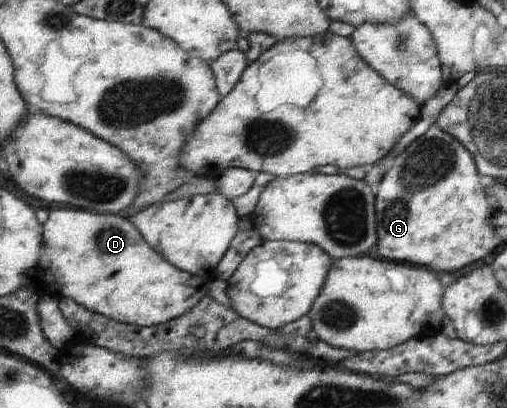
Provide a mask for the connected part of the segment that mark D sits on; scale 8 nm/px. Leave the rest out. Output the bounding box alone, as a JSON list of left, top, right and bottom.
[39,208,210,326]

